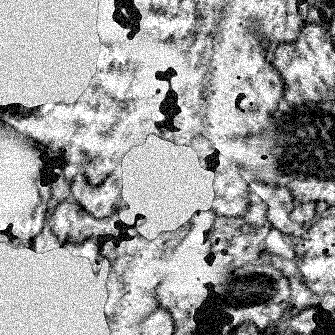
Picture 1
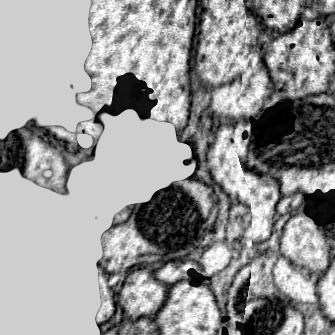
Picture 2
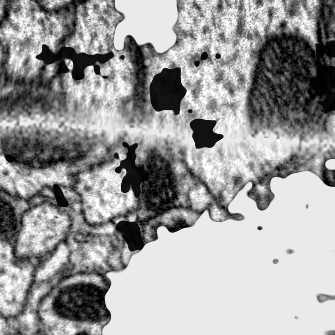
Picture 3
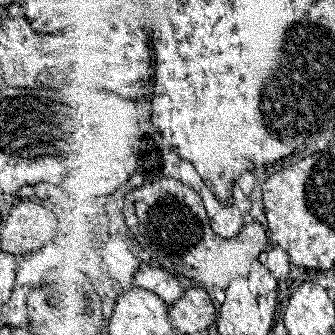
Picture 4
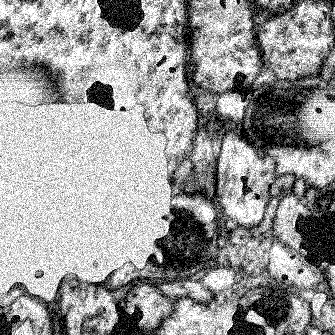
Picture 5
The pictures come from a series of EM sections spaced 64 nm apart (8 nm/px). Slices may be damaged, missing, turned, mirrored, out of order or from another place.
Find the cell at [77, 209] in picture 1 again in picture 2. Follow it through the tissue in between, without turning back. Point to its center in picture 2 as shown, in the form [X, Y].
[171, 215]

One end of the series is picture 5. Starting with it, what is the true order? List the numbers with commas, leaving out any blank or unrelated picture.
5, 2, 4, 3, 1

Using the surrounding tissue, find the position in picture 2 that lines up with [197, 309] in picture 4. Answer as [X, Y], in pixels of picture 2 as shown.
[137, 289]

